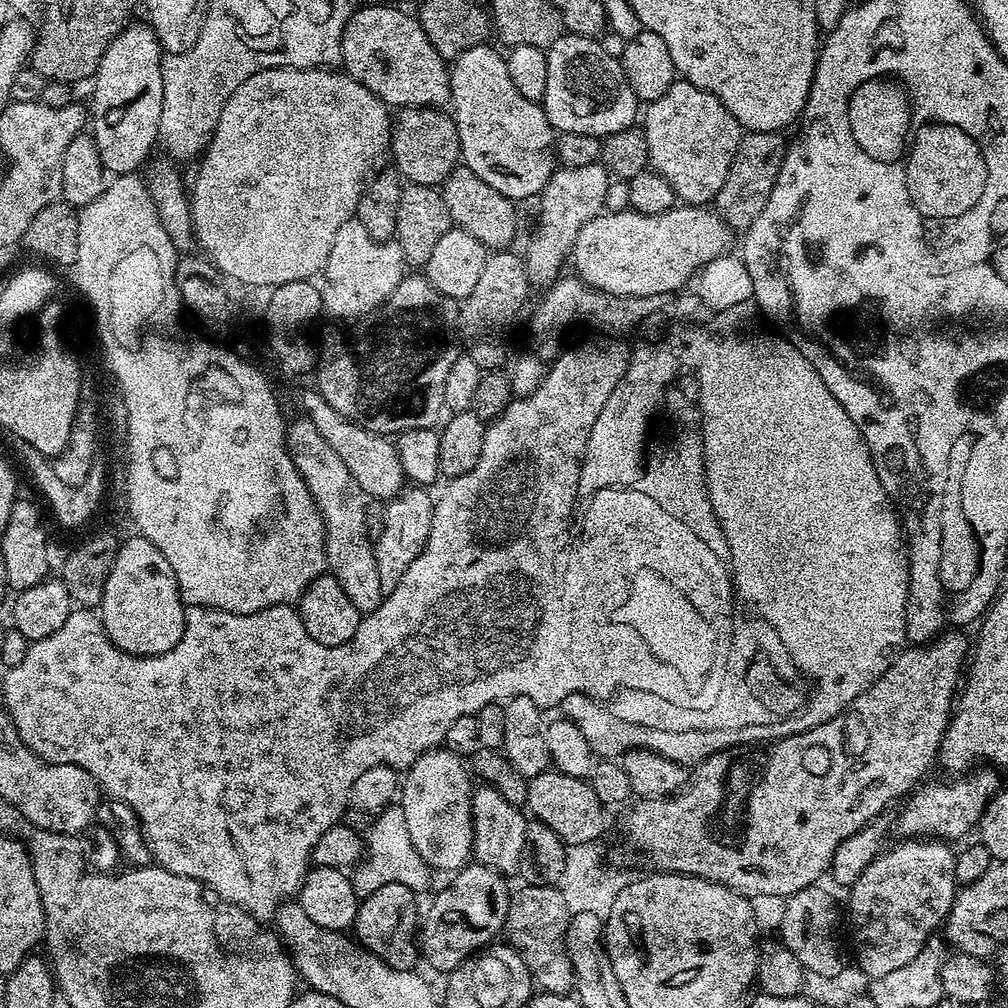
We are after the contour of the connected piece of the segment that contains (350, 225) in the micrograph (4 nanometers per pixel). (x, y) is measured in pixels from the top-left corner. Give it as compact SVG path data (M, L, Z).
M358 218L348 220L332 240L328 260L322 269L324 312L336 320L360 320L375 313L394 294L406 275L404 255L395 242L381 242L366 234Z

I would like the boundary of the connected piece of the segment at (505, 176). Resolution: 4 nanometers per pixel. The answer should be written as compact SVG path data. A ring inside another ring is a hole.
M491 43L479 44L451 61L449 86L451 88L450 111L456 122L460 139L460 154L463 167L469 168L486 186L494 186L498 194L507 200L521 202L539 197L540 191L554 171L554 129L548 115L537 101L522 98L514 82L510 82L507 59L492 49Z

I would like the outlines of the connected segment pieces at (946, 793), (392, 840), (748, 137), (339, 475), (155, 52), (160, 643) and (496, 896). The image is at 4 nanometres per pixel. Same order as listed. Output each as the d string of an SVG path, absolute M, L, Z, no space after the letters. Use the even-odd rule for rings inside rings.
M995 771L975 772L957 775L953 784L947 784L944 780L936 780L933 784L921 783L907 797L908 805L896 816L897 837L939 838L945 842L956 842L959 836L966 835L971 828L973 831L984 817L988 801L1002 787L1002 781L995 776Z
M389 806L373 820L376 821L369 826L368 836L366 832L366 855L361 863L355 865L350 876L357 893L366 897L378 890L378 886L398 882L410 886L417 894L423 894L432 880L433 873L427 862L418 854L418 850L414 850L414 842L410 842L410 830L406 830L406 814L403 807Z
M748 132L741 135L734 162L730 162L730 174L726 174L726 182L722 182L722 190L718 190L714 201L715 211L720 213L733 233L747 232L750 226L754 226L754 218L758 218L766 207L766 198L770 198L770 190L774 190L774 182L784 161L784 138L778 132Z
M306 418L299 419L287 425L286 447L288 457L306 482L312 501L324 519L324 558L327 571L339 582L342 590L346 590L346 598L354 602L360 613L373 612L380 606L382 593L378 582L376 549L364 531L366 497L352 481L350 470L346 470L346 462L342 462L342 458L330 450L330 442L318 434L314 422Z
M129 23L102 54L90 95L90 128L100 148L101 162L109 173L135 173L135 168L151 154L160 136L163 101L160 40L147 23Z
M133 534L121 543L112 558L112 569L106 578L104 593L98 605L98 615L104 624L104 633L112 640L115 648L128 652L131 656L160 656L176 647L184 633L184 613L186 605L180 598L180 587L174 578L170 562L146 537Z
M469 862L451 877L452 880L432 900L428 913L423 913L422 927L418 932L418 940L422 945L422 956L428 959L432 968L437 968L441 974L453 972L455 968L467 960L469 956L481 951L485 946L491 945L497 939L496 935L504 932L504 919L508 913L510 887L503 875L489 864Z

